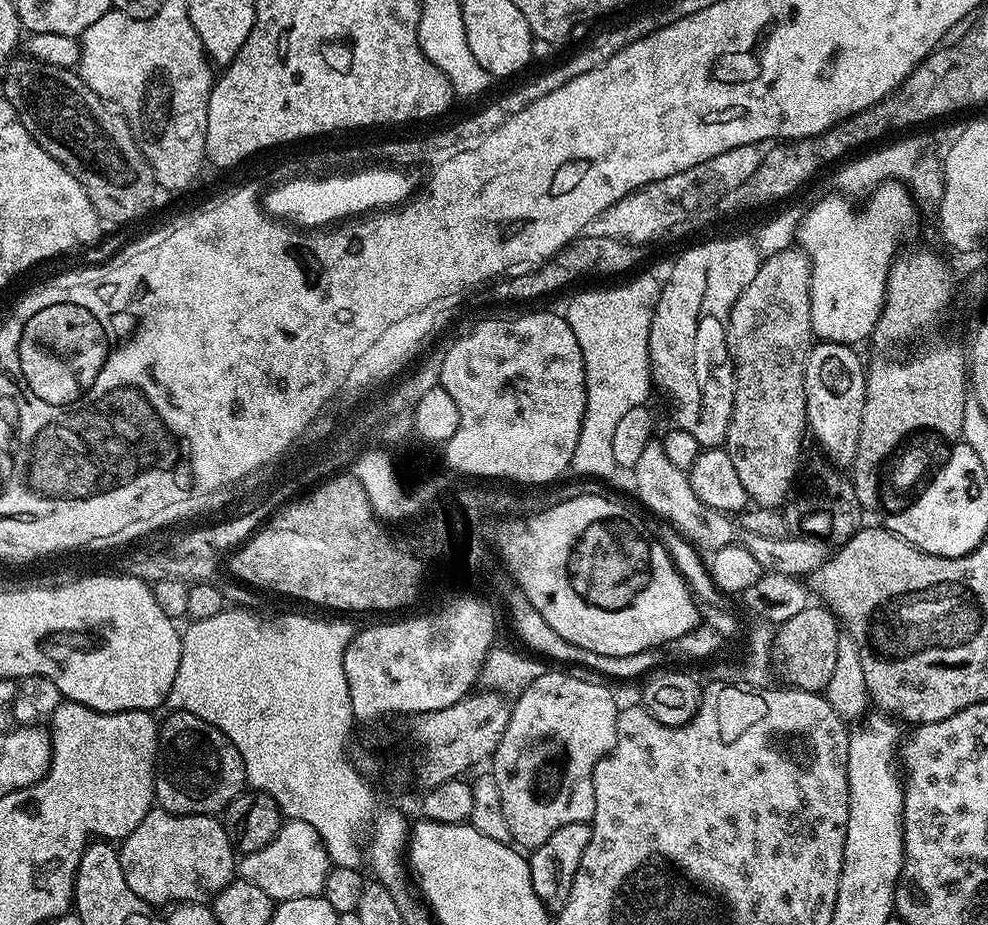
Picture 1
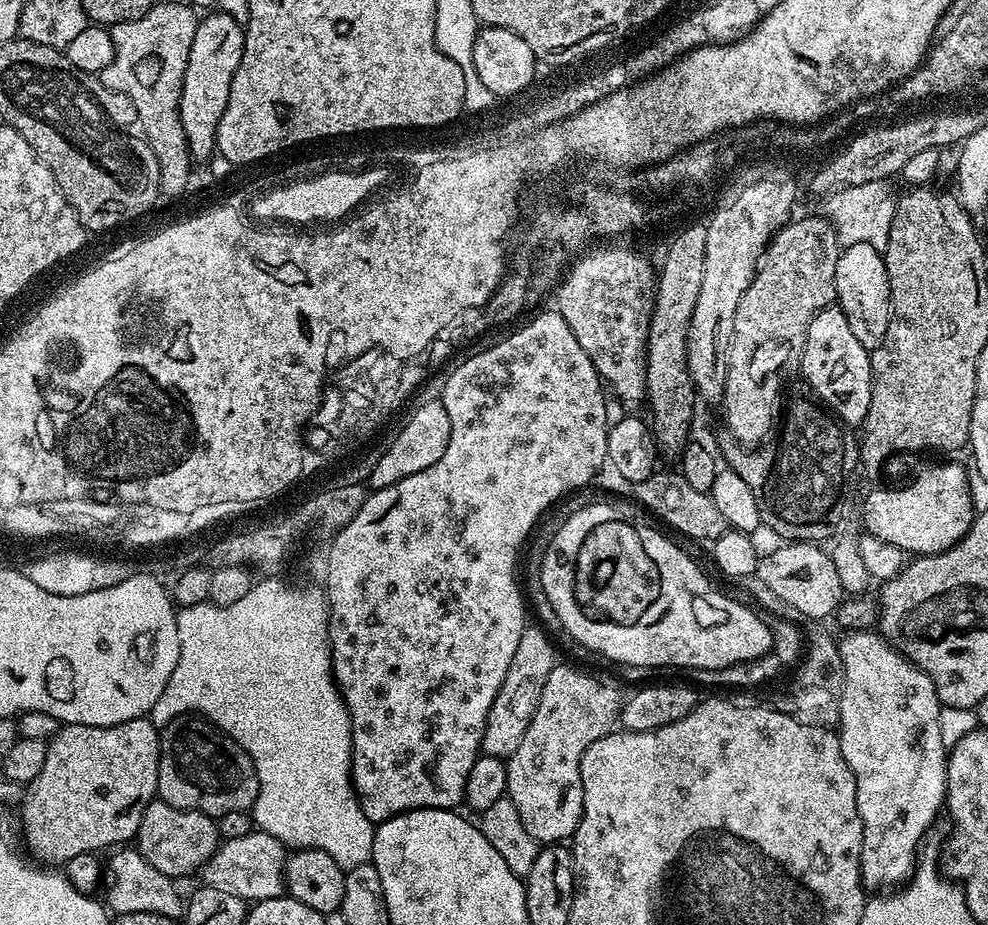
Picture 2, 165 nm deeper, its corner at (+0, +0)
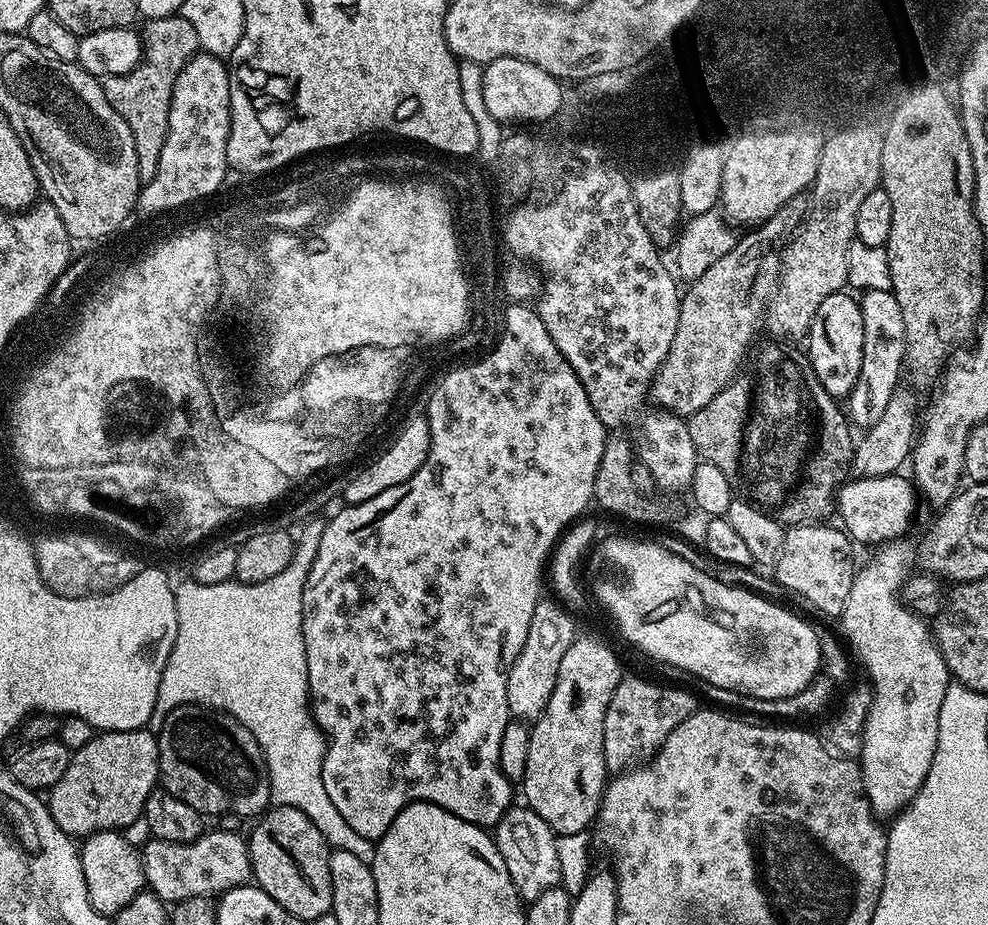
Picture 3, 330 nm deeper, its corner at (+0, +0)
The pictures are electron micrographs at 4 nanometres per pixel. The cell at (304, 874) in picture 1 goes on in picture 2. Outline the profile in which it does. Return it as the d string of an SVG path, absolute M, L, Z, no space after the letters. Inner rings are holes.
M259 830L248 832L242 838L224 840L216 853L204 863L203 883L214 890L226 890L242 901L269 900L285 891L284 862L286 846L278 838Z

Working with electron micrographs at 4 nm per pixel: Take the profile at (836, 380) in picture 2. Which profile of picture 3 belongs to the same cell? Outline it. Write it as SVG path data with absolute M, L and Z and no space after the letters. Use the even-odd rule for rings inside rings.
M847 291L830 294L830 298L818 306L818 314L814 314L806 333L807 363L811 364L818 382L837 398L846 398L852 393L862 370L862 310L859 299L848 295Z

